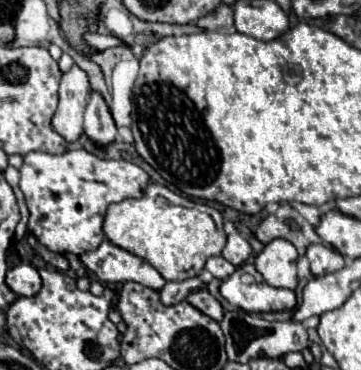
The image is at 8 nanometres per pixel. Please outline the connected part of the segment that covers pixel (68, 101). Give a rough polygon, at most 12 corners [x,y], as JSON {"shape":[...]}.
{"shape":[[77,64],[63,74],[53,128],[67,142],[83,134],[91,84]]}

